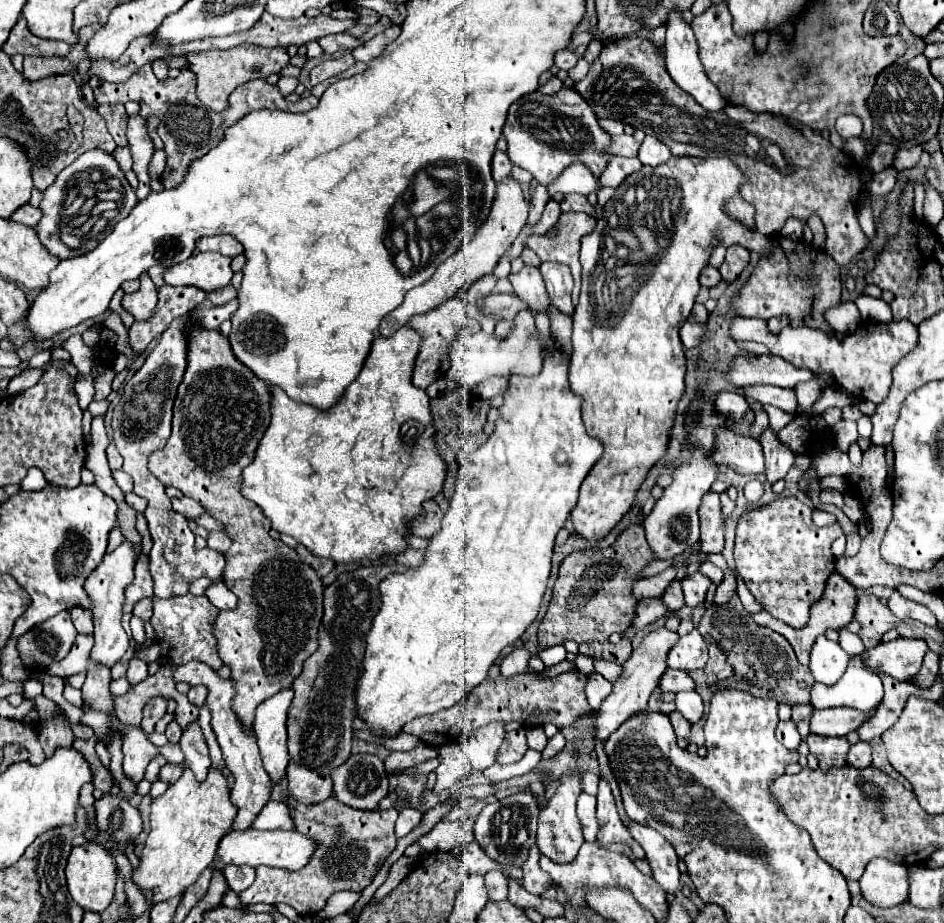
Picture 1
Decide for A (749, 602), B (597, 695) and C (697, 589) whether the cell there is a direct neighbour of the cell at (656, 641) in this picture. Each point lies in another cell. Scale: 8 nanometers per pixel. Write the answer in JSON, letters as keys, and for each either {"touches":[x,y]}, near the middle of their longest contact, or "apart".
{"A":"apart","B":{"touches":[605,698]},"C":"apart"}

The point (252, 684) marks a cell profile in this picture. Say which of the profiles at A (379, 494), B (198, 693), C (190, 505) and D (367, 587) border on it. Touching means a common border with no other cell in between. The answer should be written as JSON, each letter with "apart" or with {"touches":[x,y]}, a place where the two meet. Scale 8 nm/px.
{"A":{"touches":[251,462]},"B":"apart","C":{"touches":[198,502]},"D":{"touches":[318,639]}}

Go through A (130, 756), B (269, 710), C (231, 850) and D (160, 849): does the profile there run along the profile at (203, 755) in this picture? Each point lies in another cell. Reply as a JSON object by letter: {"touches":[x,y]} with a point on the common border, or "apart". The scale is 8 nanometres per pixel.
{"A":{"touches":[182,752]},"B":"apart","C":"apart","D":{"touches":[195,776]}}

